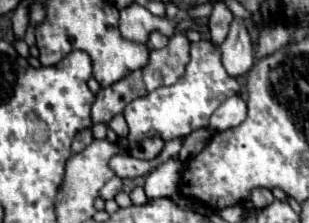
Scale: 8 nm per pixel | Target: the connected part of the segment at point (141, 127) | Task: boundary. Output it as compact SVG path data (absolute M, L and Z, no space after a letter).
M194 41L190 43L190 61L186 65L184 75L168 87L158 87L156 91L148 93L146 97L134 99L124 109L124 117L128 121L128 141L138 143L144 137L160 137L164 141L176 139L176 137L188 137L192 131L200 127L208 127L210 115L228 99L230 95L236 95L240 91L240 85L234 77L226 73L220 61L220 51L208 41Z

